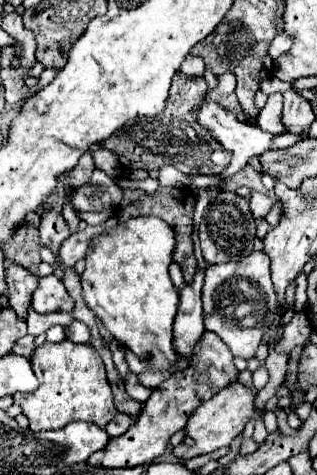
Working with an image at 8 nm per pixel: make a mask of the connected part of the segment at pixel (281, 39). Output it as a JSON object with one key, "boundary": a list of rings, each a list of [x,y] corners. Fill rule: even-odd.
{"boundary":[[[281,31],[281,33],[273,39],[273,43],[271,43],[271,47],[269,47],[269,55],[271,55],[273,59],[277,59],[277,57],[283,55],[291,45],[293,45],[293,39],[289,39],[289,35],[285,35],[285,31]]]}

